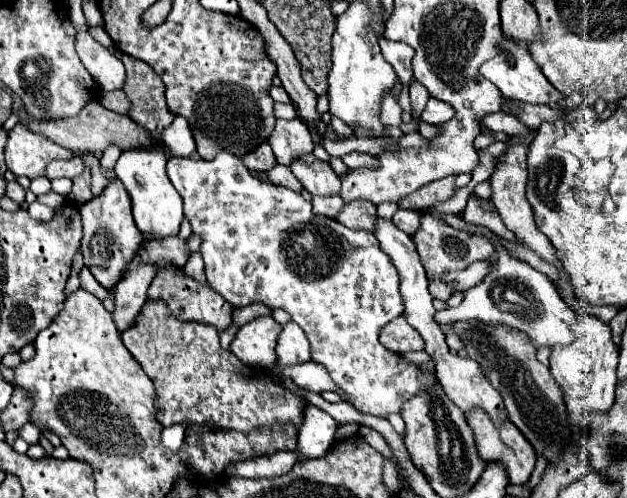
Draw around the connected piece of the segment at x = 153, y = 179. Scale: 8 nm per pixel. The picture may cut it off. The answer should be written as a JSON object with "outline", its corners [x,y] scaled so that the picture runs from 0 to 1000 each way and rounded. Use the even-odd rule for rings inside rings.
{"outline":[[[246,287],[239,295],[214,295],[195,303],[182,343],[188,359],[198,367],[207,400],[211,400],[211,424],[217,456],[226,472],[236,476],[268,476],[284,472],[287,448],[290,448],[290,396],[271,367],[265,351],[265,323],[268,311],[262,307],[255,287]]]}

